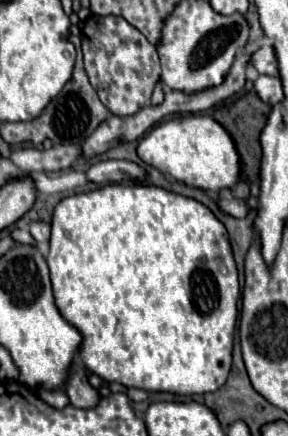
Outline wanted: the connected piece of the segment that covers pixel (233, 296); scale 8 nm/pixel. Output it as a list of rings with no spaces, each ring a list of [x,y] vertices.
[[[110,184],[100,190],[66,196],[54,208],[50,252],[46,262],[50,268],[52,292],[56,290],[54,294],[56,308],[60,310],[64,320],[70,322],[82,334],[78,356],[90,372],[98,374],[106,382],[118,382],[126,388],[140,388],[150,392],[172,392],[180,396],[214,392],[226,382],[232,366],[232,342],[234,342],[234,328],[238,320],[240,284],[238,284],[238,270],[232,258],[226,228],[220,220],[214,218],[214,214],[204,204],[180,194],[172,194],[164,188],[144,186],[144,184],[132,184],[132,186]]]

